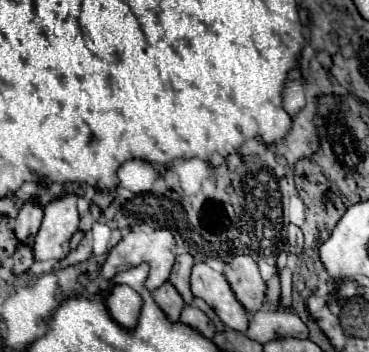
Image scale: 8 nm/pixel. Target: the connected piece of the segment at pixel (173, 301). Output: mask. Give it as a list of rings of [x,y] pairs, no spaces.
[[[166,282],[166,284],[162,284],[158,290],[154,290],[152,296],[154,296],[154,302],[156,302],[156,304],[162,308],[162,312],[166,314],[166,318],[168,318],[170,322],[178,322],[180,312],[182,312],[182,308],[184,308],[184,302],[182,302],[178,290],[176,290],[170,282]]]

